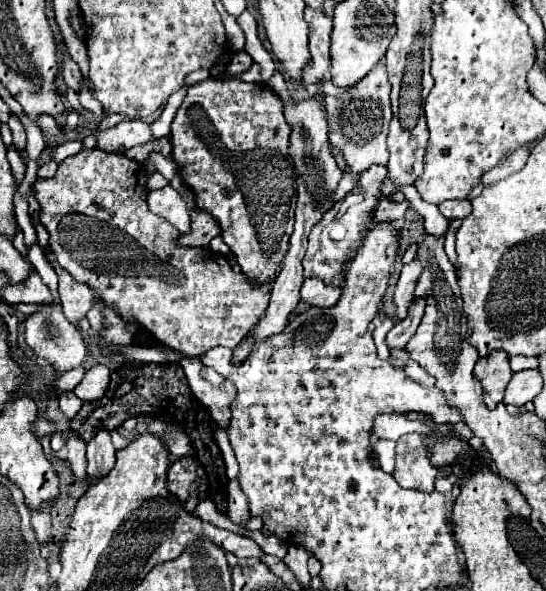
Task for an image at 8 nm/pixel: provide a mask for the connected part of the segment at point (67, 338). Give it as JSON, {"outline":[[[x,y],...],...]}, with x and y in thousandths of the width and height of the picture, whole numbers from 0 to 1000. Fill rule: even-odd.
{"outline":[[[95,513],[95,516],[73,516],[73,523],[66,530],[59,530],[48,540],[48,580],[81,607],[88,607],[110,631],[147,621],[147,614],[158,604],[158,587],[150,577],[147,560],[121,543],[110,513]]]}

